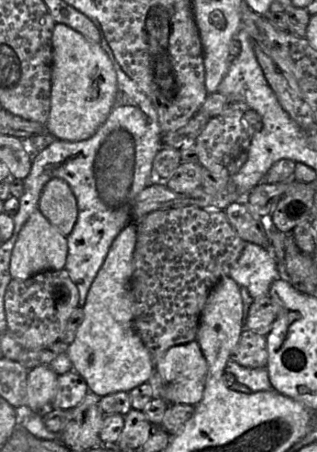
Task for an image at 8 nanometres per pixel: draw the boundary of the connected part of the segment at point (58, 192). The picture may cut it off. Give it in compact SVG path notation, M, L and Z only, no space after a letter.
M53 178L44 186L38 210L61 235L67 236L77 220L77 202L69 185Z

